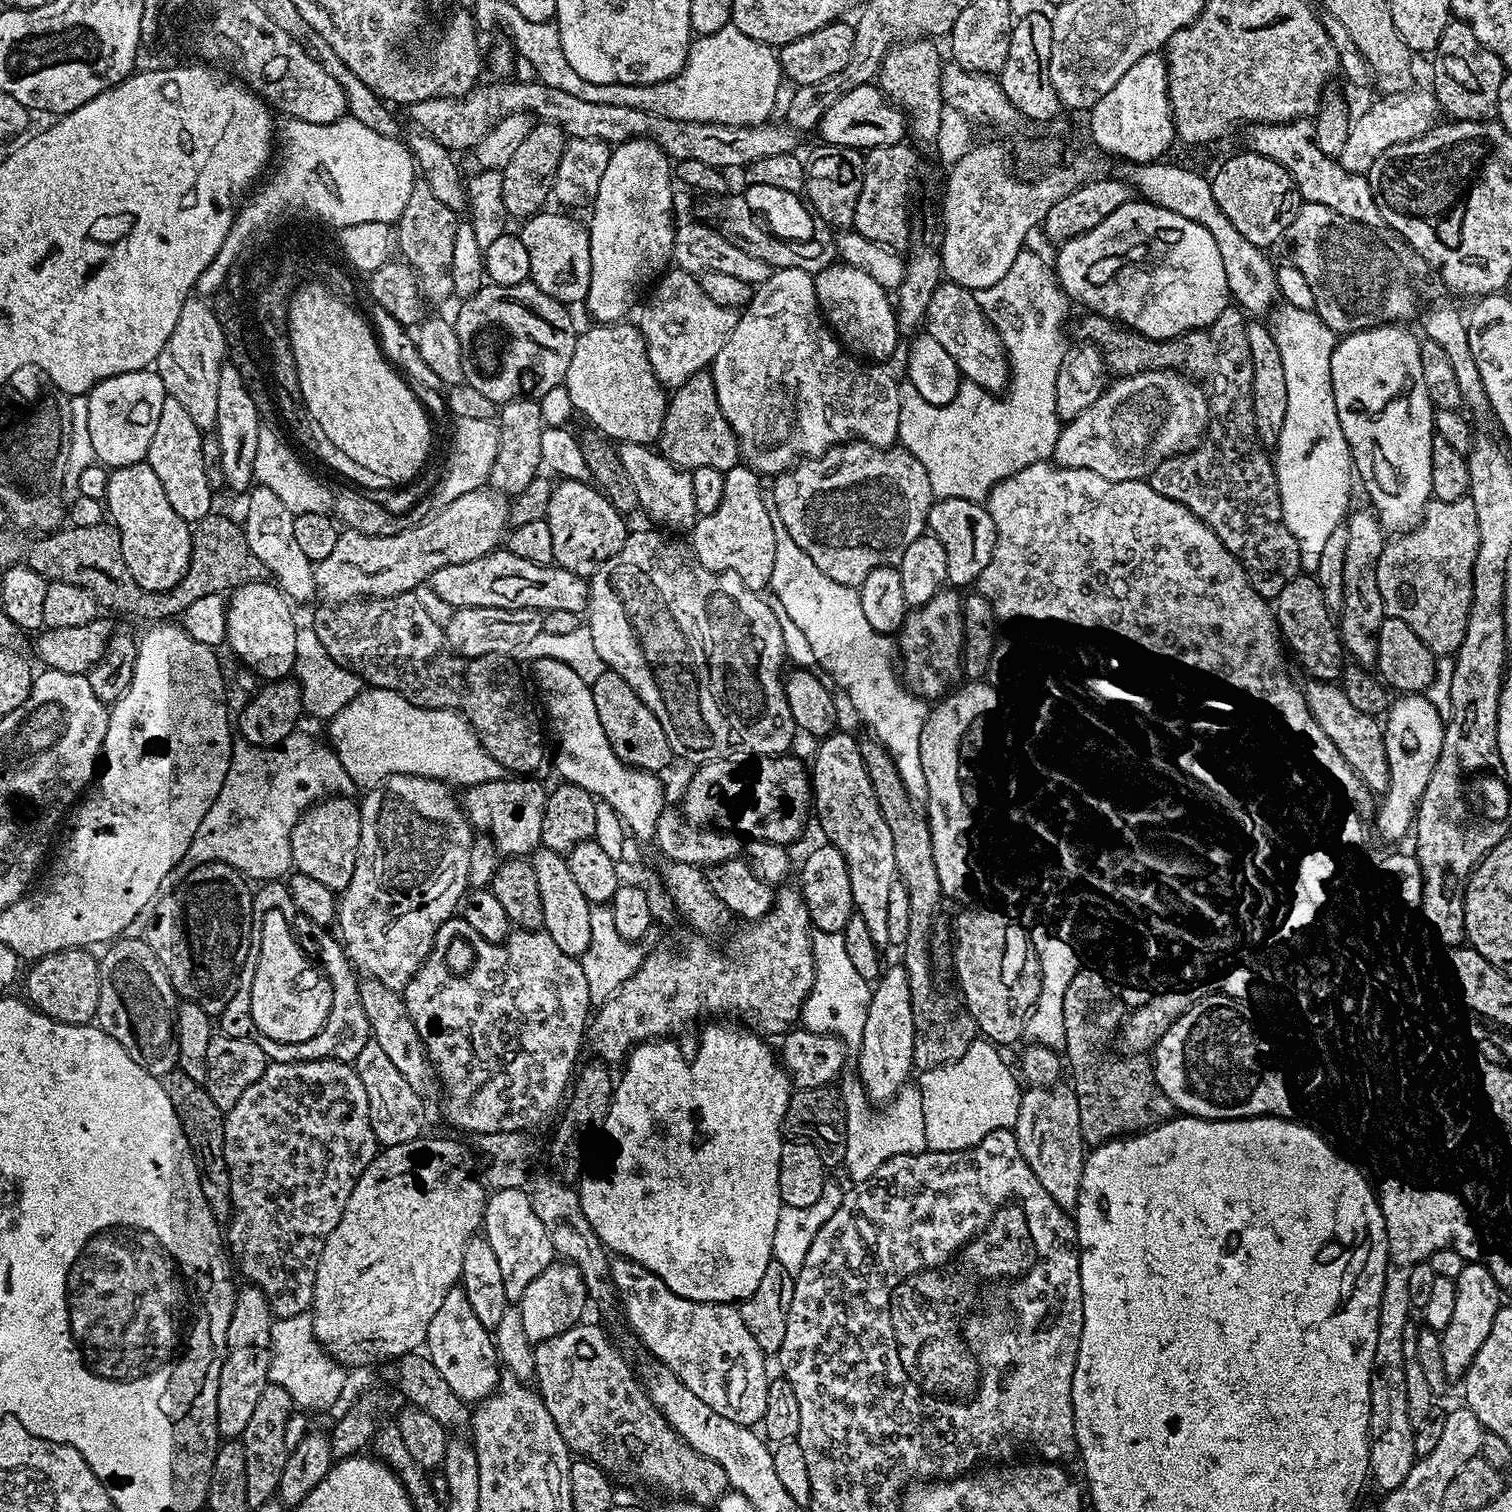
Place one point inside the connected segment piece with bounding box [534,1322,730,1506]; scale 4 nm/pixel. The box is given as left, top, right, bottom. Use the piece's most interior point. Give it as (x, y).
(595, 1398)

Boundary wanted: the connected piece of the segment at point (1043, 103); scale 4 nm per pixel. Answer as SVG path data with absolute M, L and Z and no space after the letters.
M1049 13L1026 14L1013 23L1010 34L1010 54L1006 54L1004 69L998 79L1006 98L1024 115L1025 121L1047 122L1061 115L1062 105L1050 82L1048 63L1052 45L1052 17Z

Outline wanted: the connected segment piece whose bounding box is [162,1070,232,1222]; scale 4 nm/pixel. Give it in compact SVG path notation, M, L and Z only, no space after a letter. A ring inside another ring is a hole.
M173 1070L168 1072L162 1083L166 1090L166 1098L170 1098L170 1106L174 1106L174 1114L178 1114L178 1122L192 1147L192 1156L196 1167L200 1170L202 1198L206 1198L206 1206L216 1215L217 1221L224 1222L231 1217L232 1199L230 1198L230 1174L224 1157L224 1118L225 1109L219 1108L210 1098L204 1084L194 1082L190 1074Z

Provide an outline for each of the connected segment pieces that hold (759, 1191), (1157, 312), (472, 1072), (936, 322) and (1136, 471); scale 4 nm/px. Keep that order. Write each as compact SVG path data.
M724 1023L728 1024L705 1026L704 1033L700 1036L700 1045L696 1048L696 1057L692 1060L692 1068L684 1061L675 1039L657 1038L633 1047L626 1057L628 1069L618 1076L612 1089L612 1105L602 1129L604 1145L601 1146L596 1161L587 1165L578 1181L582 1214L586 1214L590 1226L594 1226L594 1234L598 1234L609 1253L646 1266L646 1270L662 1278L662 1282L666 1282L666 1286L670 1286L670 1290L674 1290L674 1294L682 1298L711 1304L736 1304L750 1298L757 1289L767 1264L774 1258L774 1226L778 1226L778 1214L782 1207L778 1190L778 1162L785 1141L780 1137L780 1132L782 1136L786 1106L794 1091L783 1063L778 1059L777 1053L776 1056L772 1053L772 1048L764 1041L767 1039L763 1035L752 1030L739 1032L732 1025L735 1023Z
M1130 198L1118 206L1094 230L1059 245L1054 275L1069 301L1085 304L1089 313L1104 316L1151 340L1175 340L1188 332L1209 328L1230 306L1225 267L1218 245L1206 226L1182 218L1173 210L1143 198Z
M463 918L442 922L438 934L432 940L430 954L402 990L404 1005L422 1038L424 1049L428 1052L428 1060L438 1077L442 1096L444 1092L444 1116L454 1127L461 1128L464 1132L476 1132L475 1134L532 1130L535 1124L542 1123L552 1111L555 1113L561 1107L569 1091L574 1069L577 1067L576 1059L580 1056L580 1043L585 1043L586 1040L586 1029L589 1027L590 1013L594 1005L590 998L589 987L586 986L584 966L577 957L565 954L554 942L554 938L550 938L550 934L543 930L535 932L512 930L503 943L492 944L481 940L478 933L473 935L472 932L468 932L468 928L464 928L466 923Z
M943 281L931 295L925 316L925 333L937 339L954 359L961 375L993 394L1003 393L1011 379L1011 368L1000 336L978 306L975 293L952 281Z
M1171 368L1162 370L1150 370L1149 372L1135 372L1133 376L1122 376L1115 381L1117 384L1109 383L1104 392L1088 410L1084 410L1072 421L1065 423L1060 429L1060 437L1056 443L1054 460L1061 468L1081 468L1082 470L1094 470L1094 474L1102 474L1102 478L1110 478L1118 482L1127 480L1148 480L1152 472L1163 460L1172 456L1178 456L1185 452L1192 451L1197 444L1201 443L1208 427L1208 398L1204 394L1203 387L1197 386L1189 377L1172 371Z

